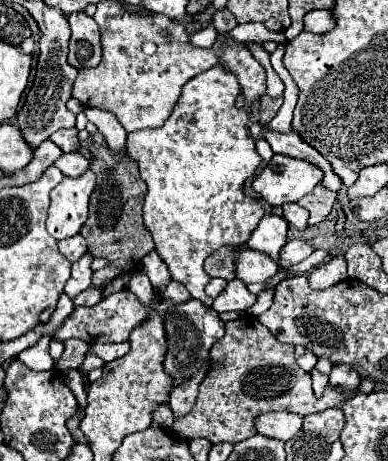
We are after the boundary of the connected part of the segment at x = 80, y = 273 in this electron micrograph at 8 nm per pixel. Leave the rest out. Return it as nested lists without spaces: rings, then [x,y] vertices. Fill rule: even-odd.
[[[84,254],[78,262],[72,264],[72,276],[66,282],[64,292],[74,298],[80,292],[84,292],[90,286],[90,278],[92,278],[92,270],[90,270],[90,262],[92,262],[92,254]]]

